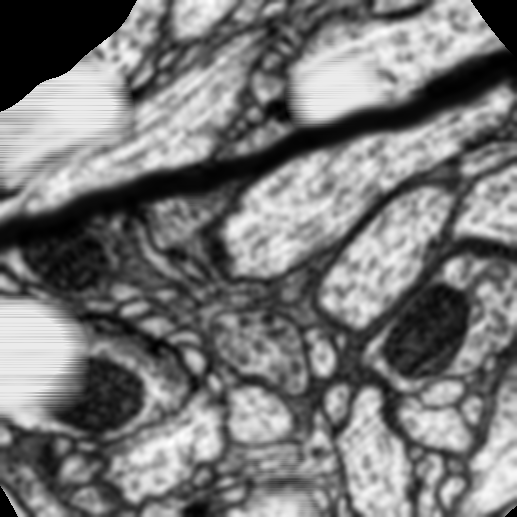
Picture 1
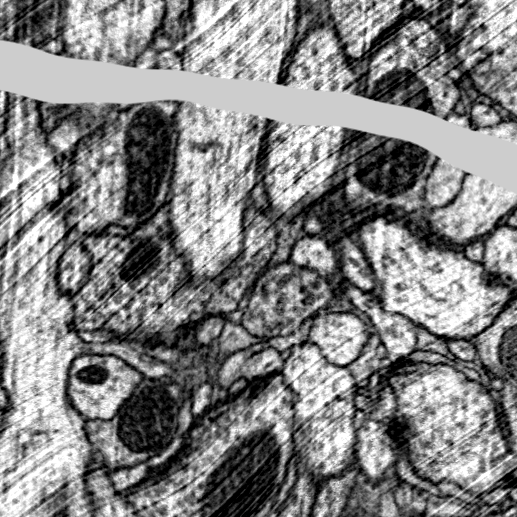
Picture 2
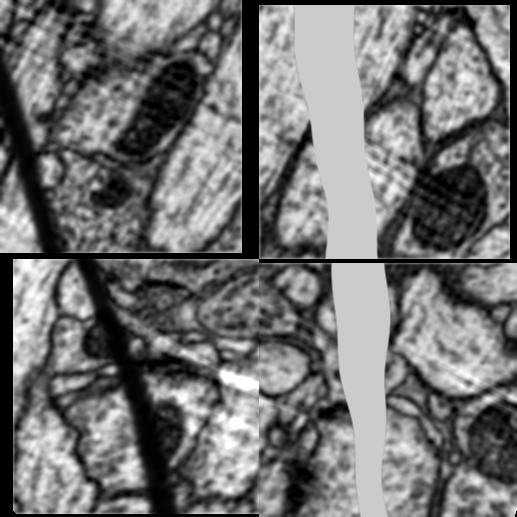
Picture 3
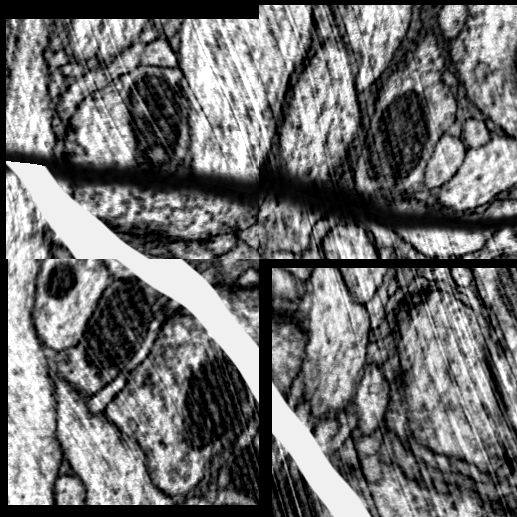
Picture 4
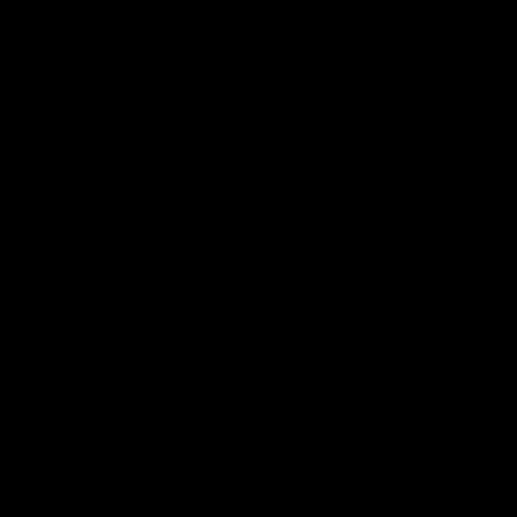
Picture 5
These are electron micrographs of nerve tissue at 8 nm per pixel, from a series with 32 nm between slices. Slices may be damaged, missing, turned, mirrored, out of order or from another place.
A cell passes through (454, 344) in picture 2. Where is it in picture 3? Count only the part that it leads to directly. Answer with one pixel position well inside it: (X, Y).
(442, 408)

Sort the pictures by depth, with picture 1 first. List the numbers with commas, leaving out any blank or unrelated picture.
1, 3, 2, 4

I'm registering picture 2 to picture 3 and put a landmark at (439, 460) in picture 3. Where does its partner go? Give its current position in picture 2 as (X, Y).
(487, 389)

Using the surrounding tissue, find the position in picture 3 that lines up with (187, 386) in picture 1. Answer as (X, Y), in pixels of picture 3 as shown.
(212, 374)

